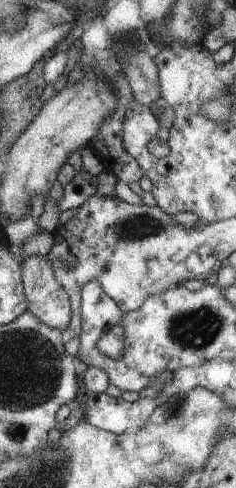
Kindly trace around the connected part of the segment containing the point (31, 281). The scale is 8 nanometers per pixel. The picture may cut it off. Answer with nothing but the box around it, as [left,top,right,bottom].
[20,256,72,331]

